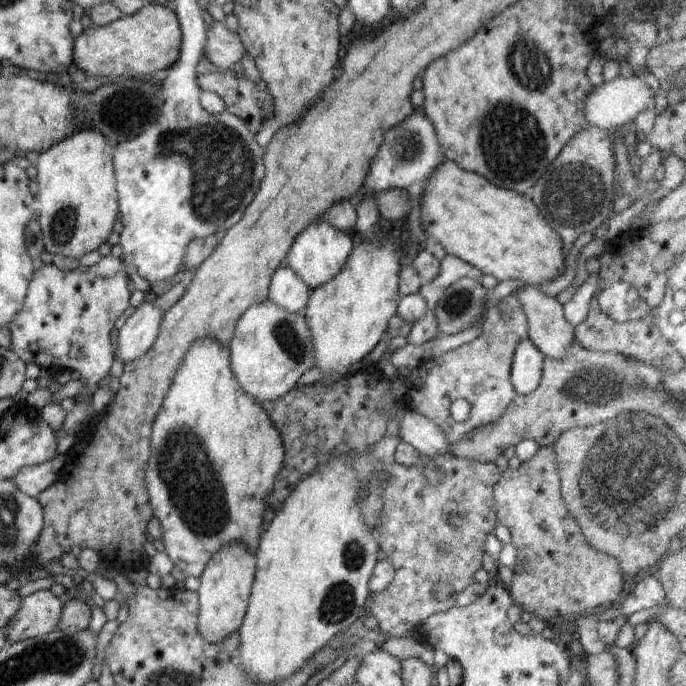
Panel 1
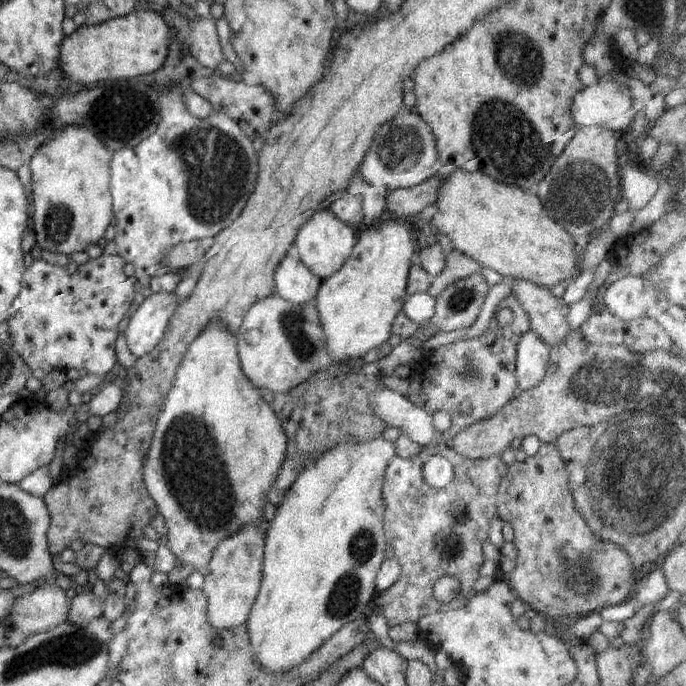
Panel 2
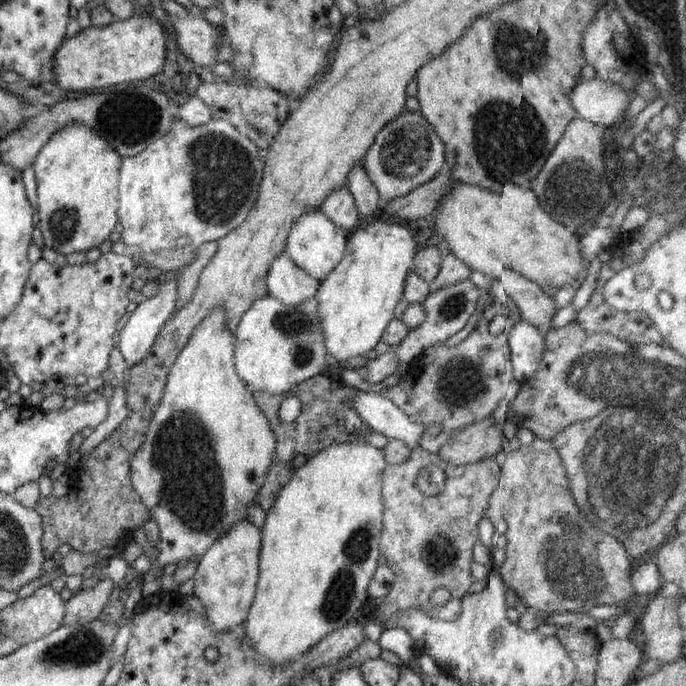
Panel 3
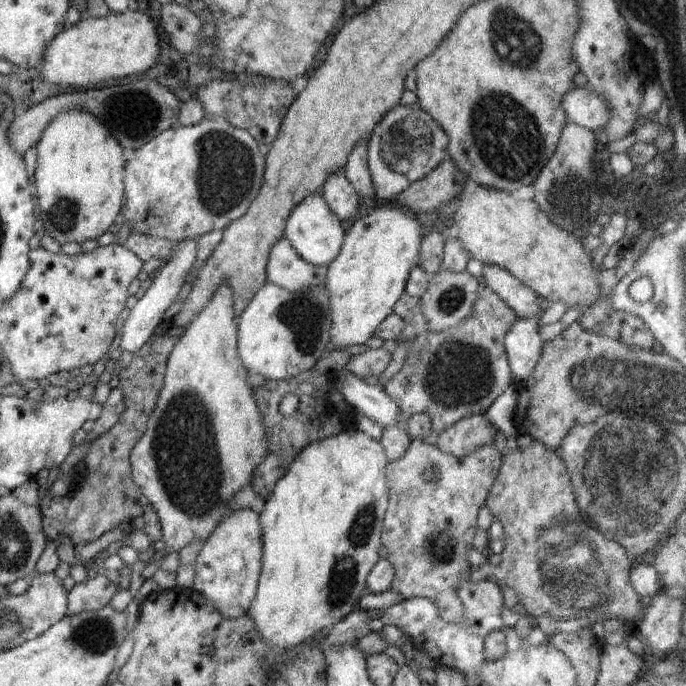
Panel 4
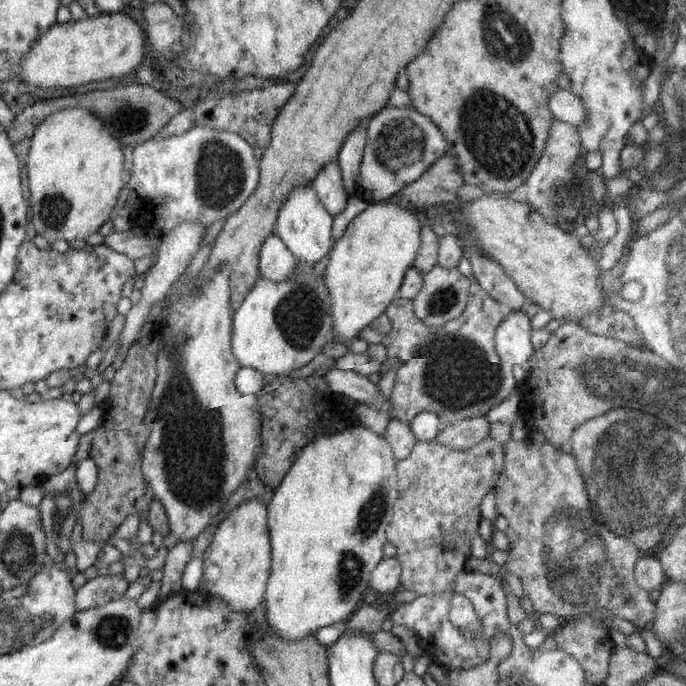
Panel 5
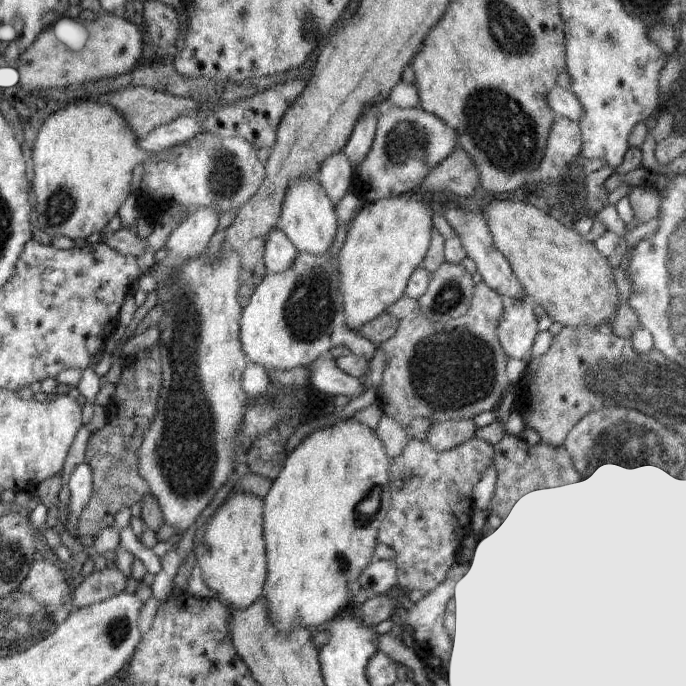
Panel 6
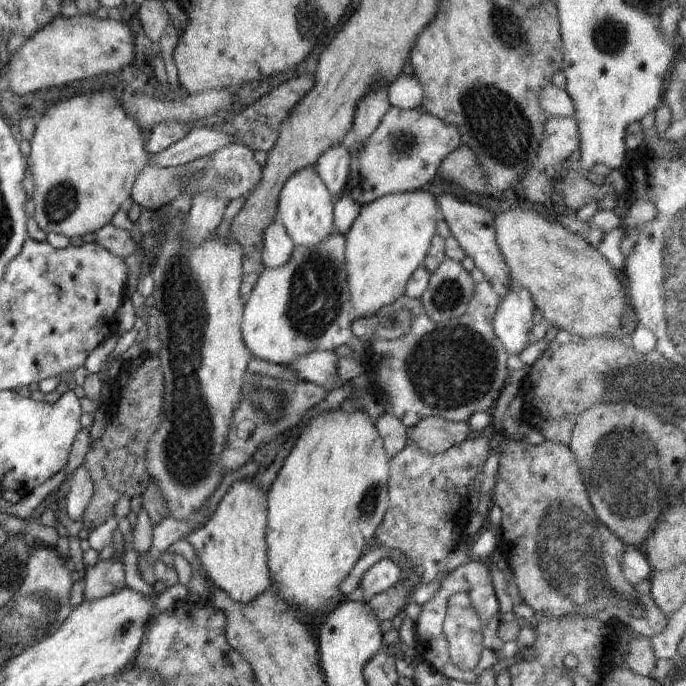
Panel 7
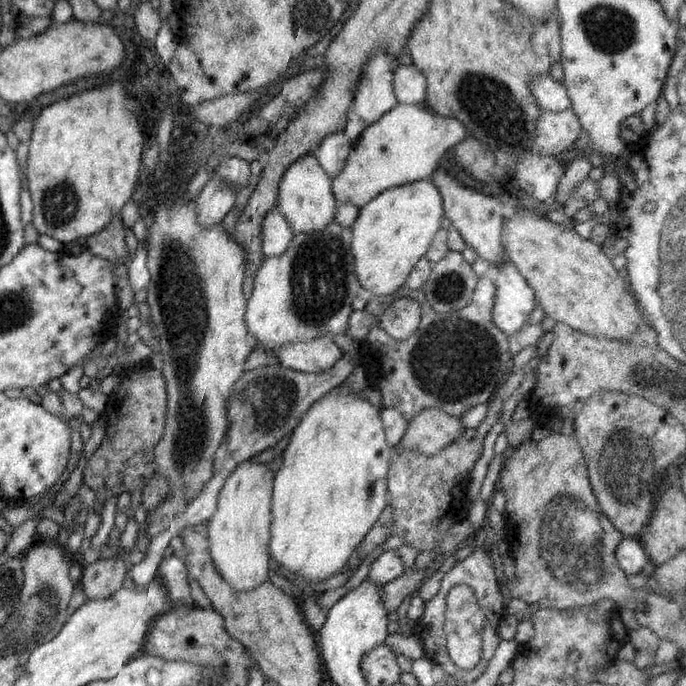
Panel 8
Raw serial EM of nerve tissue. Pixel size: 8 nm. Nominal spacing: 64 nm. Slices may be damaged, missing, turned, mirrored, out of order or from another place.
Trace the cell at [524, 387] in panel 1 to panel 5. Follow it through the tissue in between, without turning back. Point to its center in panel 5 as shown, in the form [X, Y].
[512, 341]

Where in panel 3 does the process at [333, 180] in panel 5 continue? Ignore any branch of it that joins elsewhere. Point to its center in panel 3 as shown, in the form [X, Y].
[340, 207]

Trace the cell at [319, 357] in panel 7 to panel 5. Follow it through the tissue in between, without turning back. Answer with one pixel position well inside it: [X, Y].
[344, 381]

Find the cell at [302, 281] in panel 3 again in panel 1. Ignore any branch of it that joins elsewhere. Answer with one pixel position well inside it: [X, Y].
[287, 290]

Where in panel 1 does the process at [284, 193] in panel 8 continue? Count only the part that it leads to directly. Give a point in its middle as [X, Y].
[319, 253]

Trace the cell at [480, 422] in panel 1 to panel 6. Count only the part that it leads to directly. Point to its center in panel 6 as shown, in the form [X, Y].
[453, 370]

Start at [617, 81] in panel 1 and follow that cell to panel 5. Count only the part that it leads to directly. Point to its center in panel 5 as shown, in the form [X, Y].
[566, 108]

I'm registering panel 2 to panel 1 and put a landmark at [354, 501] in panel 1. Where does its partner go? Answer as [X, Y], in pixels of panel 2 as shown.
[360, 499]

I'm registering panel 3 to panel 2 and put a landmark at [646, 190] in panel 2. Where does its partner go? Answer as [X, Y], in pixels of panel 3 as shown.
[641, 186]

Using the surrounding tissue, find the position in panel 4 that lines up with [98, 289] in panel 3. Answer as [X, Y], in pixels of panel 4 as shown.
[99, 283]

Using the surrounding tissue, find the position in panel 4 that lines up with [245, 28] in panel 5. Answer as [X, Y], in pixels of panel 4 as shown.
[252, 27]

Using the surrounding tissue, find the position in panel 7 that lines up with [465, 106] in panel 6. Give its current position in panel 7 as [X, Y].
[465, 106]

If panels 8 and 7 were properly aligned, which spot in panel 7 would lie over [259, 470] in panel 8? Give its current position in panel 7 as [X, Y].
[257, 476]

